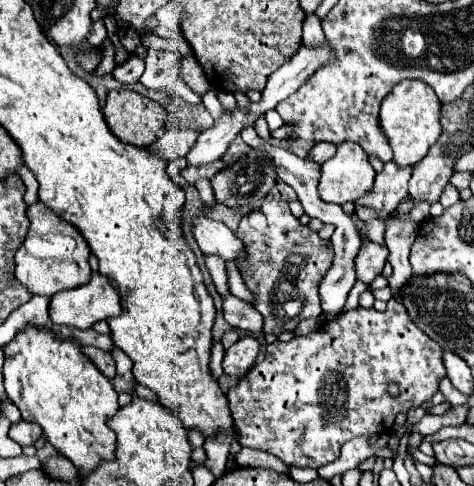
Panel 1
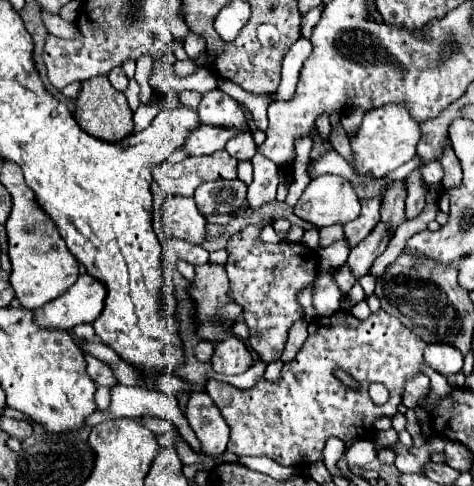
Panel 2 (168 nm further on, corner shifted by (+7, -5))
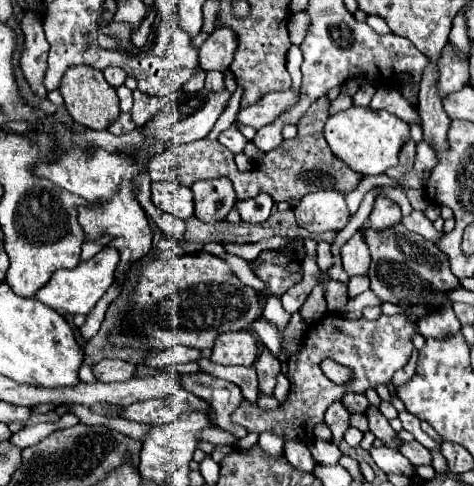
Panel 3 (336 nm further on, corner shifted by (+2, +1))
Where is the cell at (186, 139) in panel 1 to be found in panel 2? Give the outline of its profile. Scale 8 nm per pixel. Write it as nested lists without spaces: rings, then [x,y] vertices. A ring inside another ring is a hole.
[[[199,126],[189,132],[185,144],[181,150],[187,156],[203,156],[213,154],[217,150],[223,150],[227,140],[233,138],[233,132],[225,132],[225,128],[213,128],[213,126]]]

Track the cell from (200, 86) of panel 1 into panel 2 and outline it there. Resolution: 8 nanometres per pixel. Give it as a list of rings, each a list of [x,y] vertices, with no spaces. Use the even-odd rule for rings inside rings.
[[[185,90],[185,92],[181,92],[181,94],[179,94],[179,100],[181,100],[181,104],[185,104],[185,106],[191,106],[193,110],[197,110],[197,108],[199,108],[199,102],[201,102],[201,98],[203,98],[203,94],[199,94],[199,92],[195,92],[195,90]]]

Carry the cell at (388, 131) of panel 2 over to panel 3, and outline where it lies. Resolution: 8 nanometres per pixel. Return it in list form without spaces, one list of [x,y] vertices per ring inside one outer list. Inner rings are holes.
[[[350,106],[328,118],[324,126],[324,138],[336,158],[340,158],[348,168],[368,174],[384,174],[388,168],[398,164],[398,152],[402,142],[410,136],[410,126],[388,112],[372,112],[362,106]]]

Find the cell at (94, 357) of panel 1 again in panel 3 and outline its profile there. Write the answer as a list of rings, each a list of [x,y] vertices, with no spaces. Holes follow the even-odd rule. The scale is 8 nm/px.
[[[102,360],[92,368],[92,372],[100,382],[122,382],[134,378],[136,366],[124,360]]]

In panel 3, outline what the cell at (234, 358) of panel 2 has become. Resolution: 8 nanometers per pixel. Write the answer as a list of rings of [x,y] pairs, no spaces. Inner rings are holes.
[[[222,332],[216,338],[210,360],[216,364],[252,366],[258,354],[258,342],[252,332]]]

